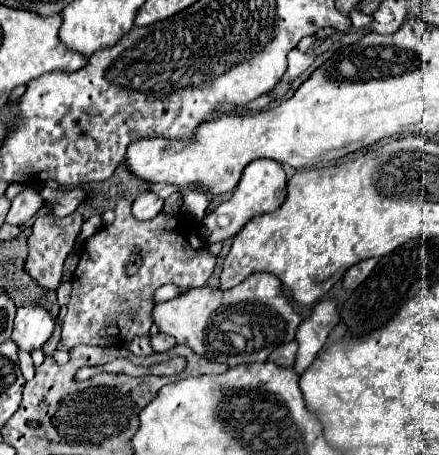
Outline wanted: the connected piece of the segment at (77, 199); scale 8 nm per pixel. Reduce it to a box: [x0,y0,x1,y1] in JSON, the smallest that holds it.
[42,188,88,218]

